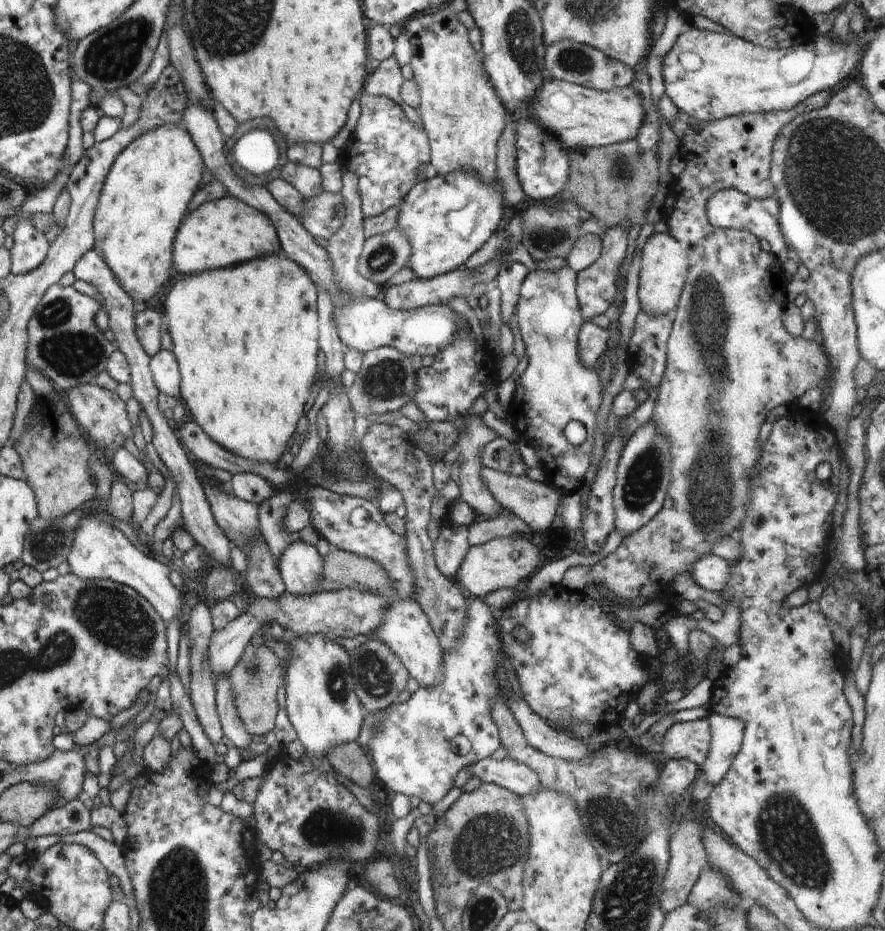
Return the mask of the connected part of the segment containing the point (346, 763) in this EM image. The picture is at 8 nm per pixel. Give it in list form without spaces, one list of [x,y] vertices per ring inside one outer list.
[[[354,741],[334,745],[328,750],[326,758],[336,772],[362,788],[370,788],[376,774],[365,754],[364,748]]]

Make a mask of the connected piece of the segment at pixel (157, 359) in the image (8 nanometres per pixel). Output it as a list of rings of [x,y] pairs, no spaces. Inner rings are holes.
[[[162,349],[150,359],[149,365],[159,392],[178,397],[181,394],[181,374],[175,356]]]

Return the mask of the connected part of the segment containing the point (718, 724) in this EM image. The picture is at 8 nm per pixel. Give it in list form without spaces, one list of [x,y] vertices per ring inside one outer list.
[[[714,712],[706,719],[710,725],[711,743],[700,772],[704,771],[706,780],[714,786],[726,776],[733,758],[740,752],[745,726],[739,718]]]

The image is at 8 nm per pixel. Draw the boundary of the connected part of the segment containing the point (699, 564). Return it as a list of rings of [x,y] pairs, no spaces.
[[[712,553],[701,556],[691,566],[694,582],[705,591],[719,593],[727,583],[730,562]]]

